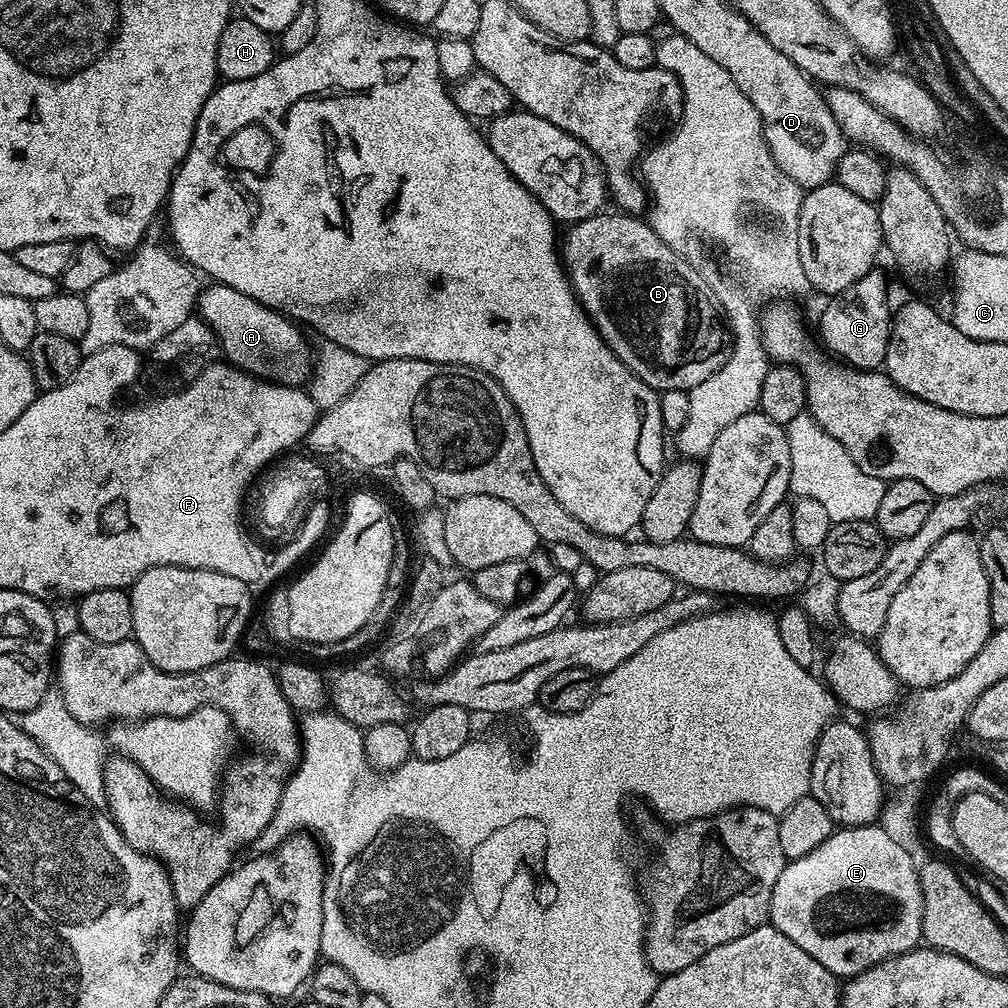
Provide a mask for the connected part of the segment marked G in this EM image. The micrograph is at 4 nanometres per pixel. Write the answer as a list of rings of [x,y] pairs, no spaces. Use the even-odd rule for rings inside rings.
[[[880,270],[867,272],[854,286],[831,297],[820,312],[819,343],[825,352],[849,368],[876,370],[886,358],[886,346],[892,336],[893,309],[888,309],[888,280]]]

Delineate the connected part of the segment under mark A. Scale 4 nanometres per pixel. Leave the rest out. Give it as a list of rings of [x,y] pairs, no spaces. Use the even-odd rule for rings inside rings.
[[[215,282],[209,285],[199,295],[198,316],[212,328],[223,359],[233,368],[250,372],[262,380],[303,385],[310,376],[310,344],[308,348],[299,332],[301,329],[284,313],[266,307],[250,298],[250,294],[242,294],[242,290]]]

